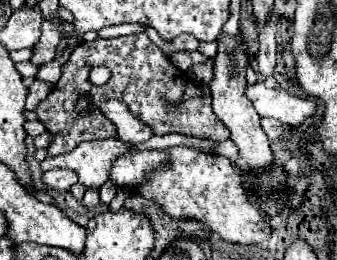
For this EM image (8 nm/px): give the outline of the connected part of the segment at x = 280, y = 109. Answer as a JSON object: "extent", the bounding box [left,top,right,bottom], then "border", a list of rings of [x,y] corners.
{"extent":[245,81,315,125],"border":[[[263,81],[247,85],[245,95],[261,117],[273,117],[283,125],[299,125],[315,113],[315,101],[295,97],[283,89],[273,89]]]}

